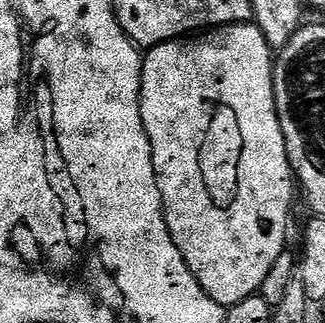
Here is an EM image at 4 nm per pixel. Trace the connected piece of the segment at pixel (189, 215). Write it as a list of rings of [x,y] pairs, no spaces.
[[[255,23],[226,25],[222,28],[206,32],[204,35],[194,36],[192,39],[178,39],[176,41],[168,41],[162,45],[156,45],[155,48],[148,50],[148,52],[144,54],[141,63],[141,114],[143,115],[143,127],[147,131],[147,139],[151,143],[153,162],[155,163],[155,175],[157,176],[159,191],[161,192],[161,210],[165,212],[165,222],[169,228],[169,234],[171,235],[171,239],[175,239],[175,247],[179,247],[179,251],[183,255],[187,267],[195,275],[195,279],[199,283],[201,290],[203,290],[212,301],[226,307],[238,305],[247,300],[247,298],[260,294],[263,279],[267,279],[267,275],[271,275],[271,267],[275,267],[275,259],[279,259],[279,255],[286,252],[287,249],[287,245],[285,245],[285,236],[289,233],[289,212],[293,209],[293,189],[295,193],[295,178],[293,176],[293,168],[289,166],[289,156],[287,155],[287,147],[285,146],[283,131],[281,130],[281,124],[279,123],[275,95],[273,94],[274,64],[274,50],[270,49],[267,39],[263,35],[263,31]]]

